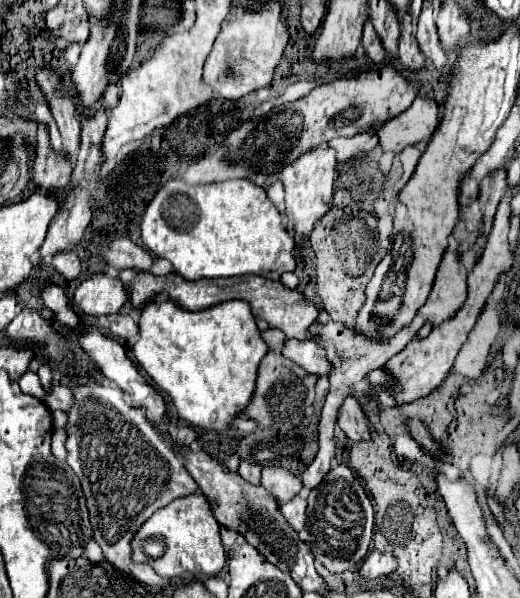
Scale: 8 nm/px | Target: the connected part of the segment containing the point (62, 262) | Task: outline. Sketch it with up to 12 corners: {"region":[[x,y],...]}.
{"region":[[60,251],[52,265],[66,281],[80,275],[76,251]]}

